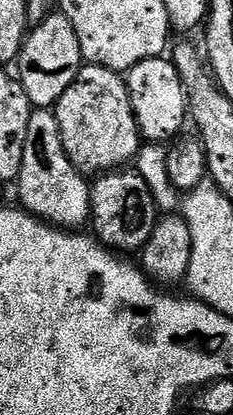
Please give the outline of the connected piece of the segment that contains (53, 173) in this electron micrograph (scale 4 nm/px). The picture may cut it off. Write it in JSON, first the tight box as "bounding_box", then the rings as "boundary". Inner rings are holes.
{"bounding_box":[17,108,91,230],"boundary":[[[35,108],[32,111],[29,118],[29,134],[25,134],[25,158],[21,162],[21,174],[17,181],[17,187],[19,187],[19,200],[18,203],[22,205],[26,211],[31,212],[33,215],[39,217],[40,220],[45,220],[49,224],[55,225],[57,228],[65,228],[68,230],[79,230],[84,226],[83,223],[88,223],[91,220],[91,184],[85,179],[83,173],[78,172],[73,166],[73,162],[67,157],[67,151],[63,145],[63,139],[61,138],[61,126],[57,122],[54,111],[51,108]]]}

